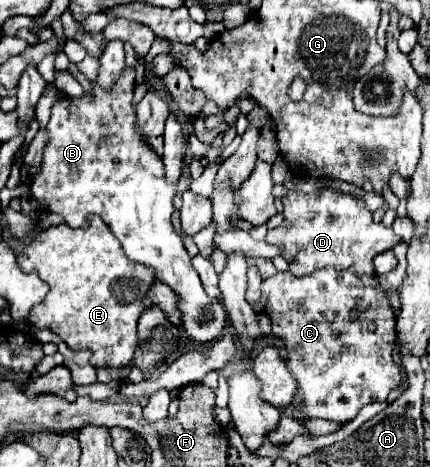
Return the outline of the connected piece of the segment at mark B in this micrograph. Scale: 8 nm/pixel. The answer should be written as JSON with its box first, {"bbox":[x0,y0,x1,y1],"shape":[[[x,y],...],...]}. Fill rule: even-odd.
{"bbox":[30,54,226,344],"shape":[[[86,54],[86,58],[78,64],[78,70],[90,80],[92,92],[84,92],[82,96],[62,96],[52,106],[52,116],[46,126],[48,132],[48,144],[44,146],[44,162],[38,168],[38,174],[34,176],[30,190],[40,190],[40,194],[34,194],[34,198],[52,214],[58,214],[64,218],[64,222],[70,228],[84,228],[90,220],[90,216],[100,216],[112,230],[112,234],[120,240],[126,256],[132,262],[140,262],[144,266],[150,266],[156,270],[156,278],[164,284],[168,284],[178,294],[178,310],[182,312],[182,324],[188,332],[188,336],[198,344],[208,344],[214,338],[218,338],[224,332],[226,326],[226,310],[220,306],[216,298],[210,298],[202,282],[198,278],[198,272],[192,266],[192,258],[184,248],[182,238],[176,234],[172,226],[172,198],[176,196],[176,184],[168,184],[164,176],[164,164],[162,158],[152,150],[152,146],[142,136],[142,130],[138,126],[136,118],[136,106],[134,106],[134,86],[136,86],[136,72],[134,68],[124,68],[118,80],[110,86],[110,90],[98,86],[98,70],[100,70],[100,58]]]}

